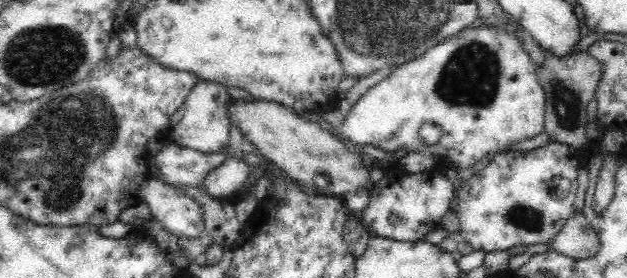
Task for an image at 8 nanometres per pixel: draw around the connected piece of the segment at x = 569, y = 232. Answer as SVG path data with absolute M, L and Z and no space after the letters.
M573 212L565 222L561 232L551 240L550 248L570 258L591 259L597 257L597 252L599 252L599 235L597 235L597 231L593 229L583 212Z

